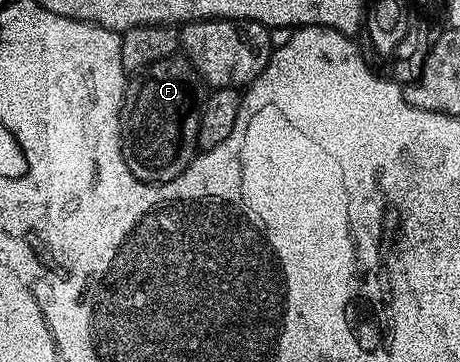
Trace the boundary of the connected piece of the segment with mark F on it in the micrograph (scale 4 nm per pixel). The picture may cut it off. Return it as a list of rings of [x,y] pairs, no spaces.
[[[185,56],[156,60],[127,81],[126,94],[122,98],[122,155],[138,179],[155,184],[170,182],[190,167],[200,150],[197,134],[200,132],[203,101],[204,83]]]

